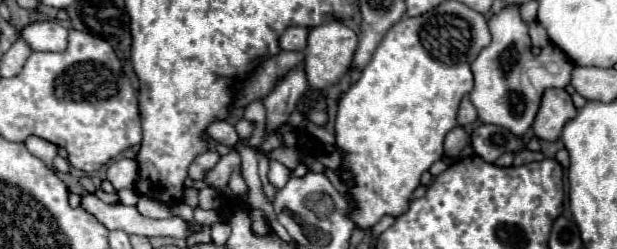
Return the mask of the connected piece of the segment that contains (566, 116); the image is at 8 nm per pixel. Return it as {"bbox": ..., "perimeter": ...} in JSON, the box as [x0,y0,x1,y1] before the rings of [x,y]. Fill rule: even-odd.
{"bbox":[532,88,578,142],"perimeter":[[[550,88],[546,90],[538,116],[532,124],[532,130],[538,138],[546,140],[546,142],[556,142],[562,134],[562,126],[574,118],[574,114],[578,114],[576,106],[572,104],[572,98],[566,90],[558,90],[558,88]]]}

